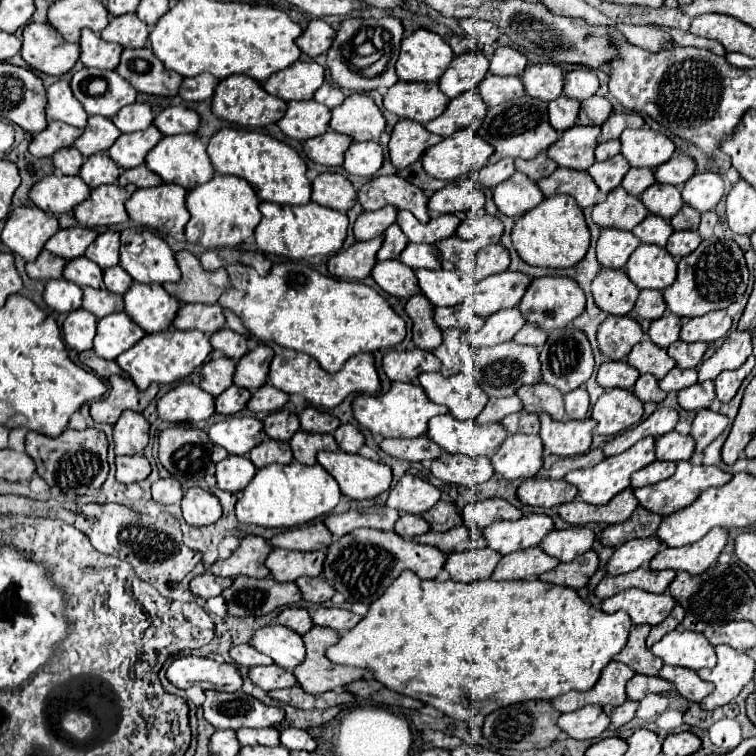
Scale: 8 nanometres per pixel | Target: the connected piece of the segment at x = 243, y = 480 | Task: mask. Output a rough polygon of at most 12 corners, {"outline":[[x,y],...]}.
{"outline":[[246,456],[216,466],[218,488],[240,492],[256,474]]}

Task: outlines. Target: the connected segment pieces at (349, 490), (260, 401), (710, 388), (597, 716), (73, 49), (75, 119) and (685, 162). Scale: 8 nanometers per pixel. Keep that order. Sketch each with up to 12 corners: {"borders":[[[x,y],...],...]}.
{"borders":[[[318,452],[324,466],[354,500],[390,488],[392,470],[348,452]],[[266,382],[246,408],[282,408],[288,396]],[[712,380],[678,392],[686,410],[710,408],[716,400]],[[598,704],[566,712],[558,726],[576,740],[600,736],[610,716]],[[50,24],[24,26],[20,54],[30,68],[62,76],[80,46]],[[66,80],[48,90],[50,120],[84,128],[88,114]],[[676,154],[656,168],[656,180],[682,186],[696,162]]]}

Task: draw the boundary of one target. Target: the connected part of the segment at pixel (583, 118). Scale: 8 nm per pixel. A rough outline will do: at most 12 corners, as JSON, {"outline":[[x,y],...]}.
{"outline":[[586,98],[578,124],[602,124],[612,114],[608,98]]}

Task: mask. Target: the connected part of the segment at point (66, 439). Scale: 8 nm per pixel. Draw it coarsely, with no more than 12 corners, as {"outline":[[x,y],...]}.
{"outline":[[28,432],[36,472],[64,494],[100,488],[106,434]]}

